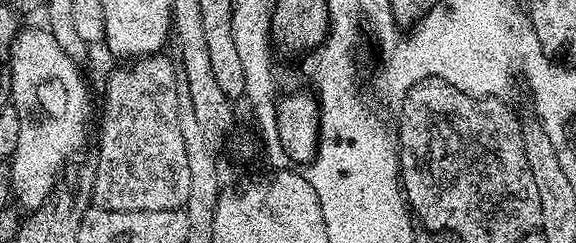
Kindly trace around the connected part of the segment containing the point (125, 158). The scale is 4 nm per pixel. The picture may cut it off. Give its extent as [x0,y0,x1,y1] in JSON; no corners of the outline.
[91,53,190,211]

